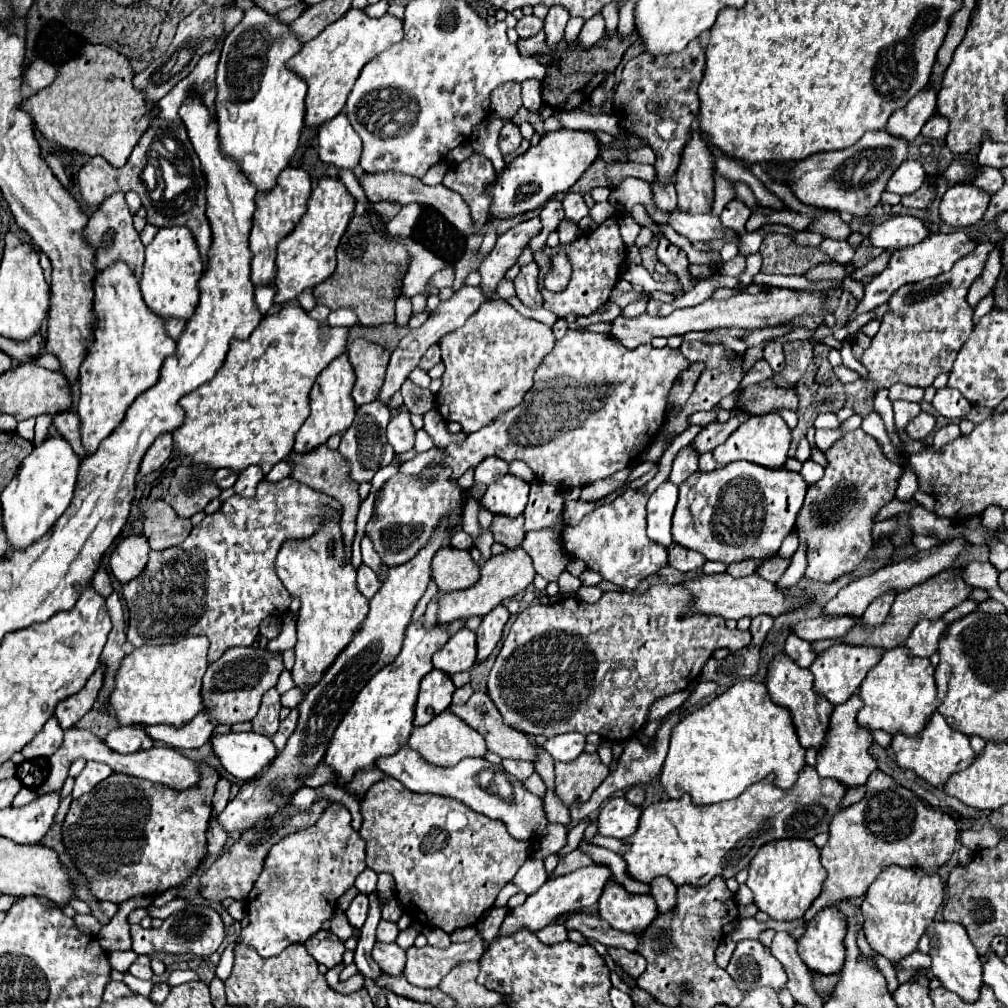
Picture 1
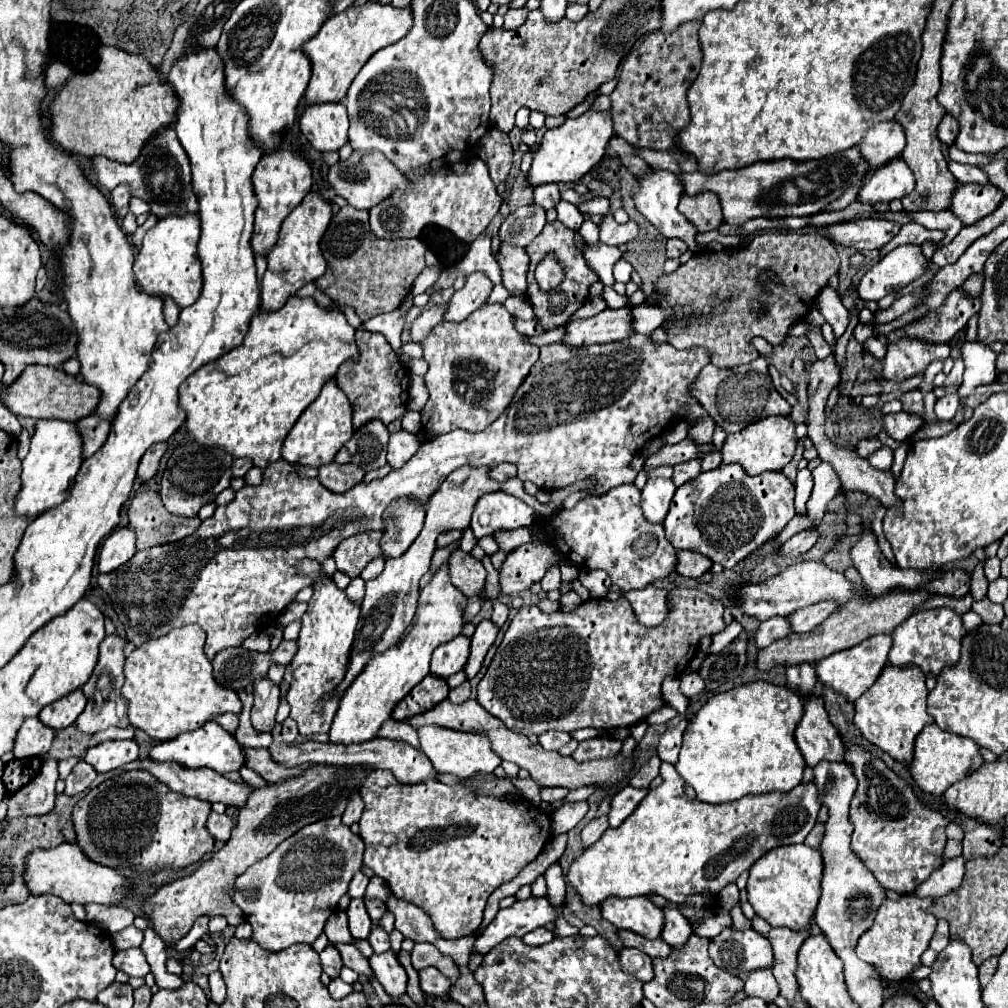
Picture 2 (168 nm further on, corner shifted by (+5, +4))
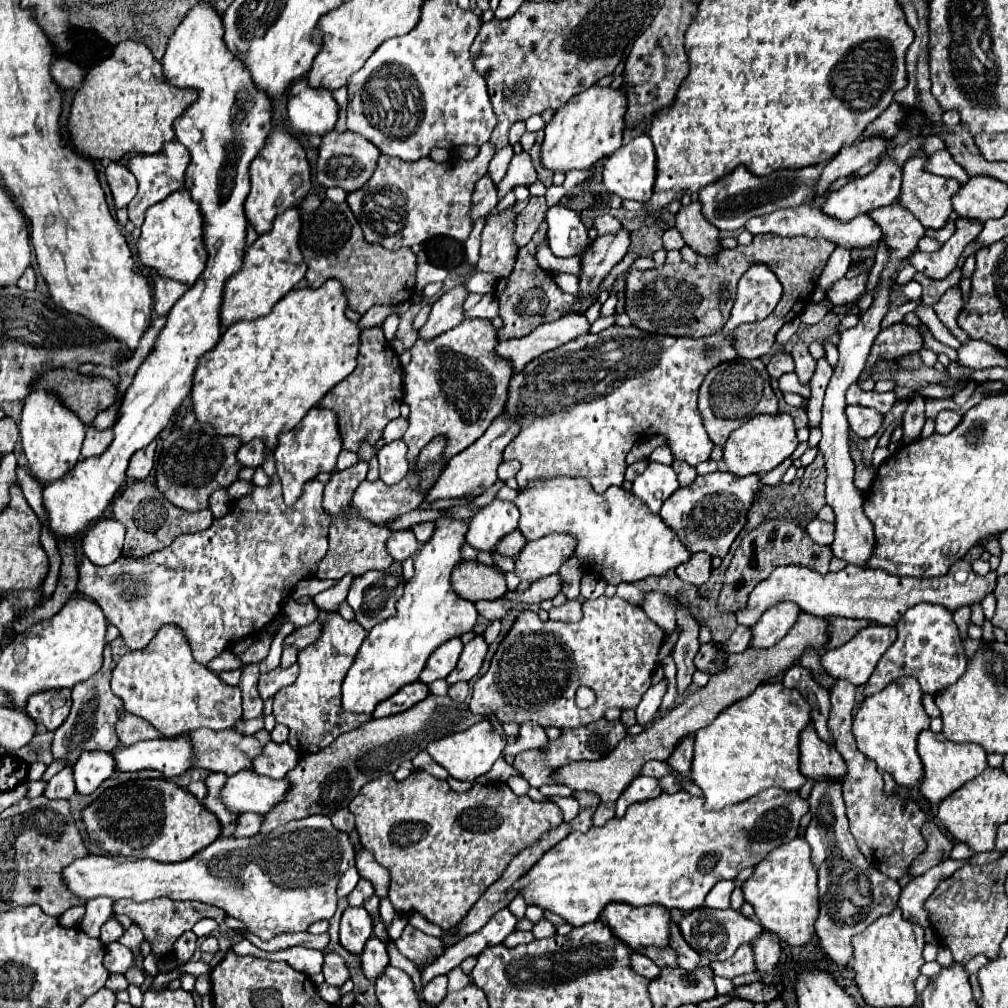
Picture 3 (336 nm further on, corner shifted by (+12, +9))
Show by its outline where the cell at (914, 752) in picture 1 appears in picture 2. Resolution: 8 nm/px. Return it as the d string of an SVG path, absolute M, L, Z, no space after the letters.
M929 724L917 736L915 748L913 748L913 760L909 762L907 768L923 792L941 796L947 790L947 786L963 780L967 774L971 774L981 764L983 764L983 758L979 754L979 746L975 746L975 742L971 742L969 738L963 738L963 736L951 734L951 732L943 732L939 726Z

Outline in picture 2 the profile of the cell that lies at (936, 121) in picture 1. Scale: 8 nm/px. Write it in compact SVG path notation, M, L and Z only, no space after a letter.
M945 114L943 120L941 120L941 124L939 124L939 140L951 146L951 142L955 140L955 130L957 130L955 120L949 114Z

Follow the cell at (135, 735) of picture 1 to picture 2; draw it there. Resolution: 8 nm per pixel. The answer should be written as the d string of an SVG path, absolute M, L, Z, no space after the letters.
M107 740L89 748L85 754L85 762L89 762L97 772L121 768L135 758L139 758L139 744L135 740Z

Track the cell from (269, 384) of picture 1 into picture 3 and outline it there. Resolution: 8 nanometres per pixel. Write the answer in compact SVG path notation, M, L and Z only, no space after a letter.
M330 279L318 289L292 289L286 293L266 317L254 321L236 321L224 333L218 345L200 359L194 373L192 403L200 423L210 423L218 433L236 435L242 443L252 439L268 441L268 457L262 465L264 473L272 477L276 473L272 451L280 433L286 433L298 425L298 421L320 403L320 399L342 379L356 369L356 357L360 349L360 327L346 317L346 289L340 281Z

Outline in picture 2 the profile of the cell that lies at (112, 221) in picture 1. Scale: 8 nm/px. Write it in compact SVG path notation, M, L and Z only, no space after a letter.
M117 186L117 188L111 190L111 198L109 198L109 202L111 202L111 206L115 208L115 216L117 216L119 220L125 218L125 214L129 212L129 208L127 208L129 198L131 198L131 194L129 194L127 186Z

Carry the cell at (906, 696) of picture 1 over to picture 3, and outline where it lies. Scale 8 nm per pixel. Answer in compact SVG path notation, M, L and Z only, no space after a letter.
M908 677L904 683L888 685L884 693L876 693L876 697L868 697L864 705L860 705L854 713L852 733L856 737L858 749L864 757L872 759L878 771L886 771L894 777L894 781L902 787L914 789L920 785L924 777L924 767L920 755L916 751L918 735L930 727L930 717L922 707L922 693L916 685L916 679Z

